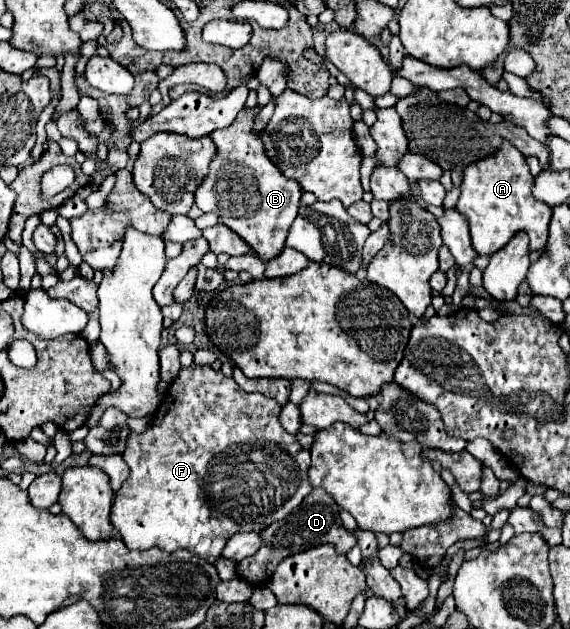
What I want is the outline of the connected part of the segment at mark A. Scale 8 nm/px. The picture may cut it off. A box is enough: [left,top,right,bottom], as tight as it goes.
[456,141,552,255]

